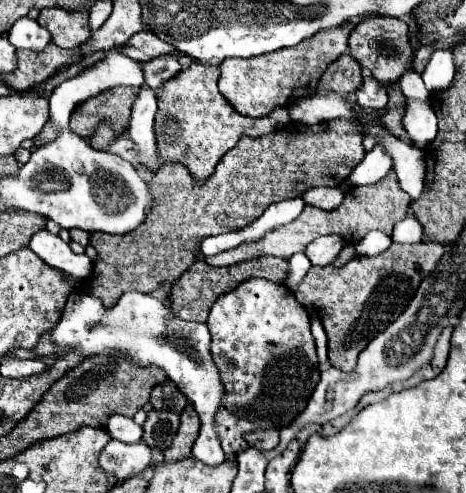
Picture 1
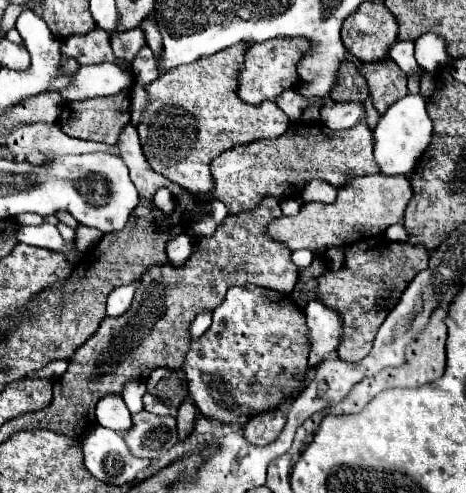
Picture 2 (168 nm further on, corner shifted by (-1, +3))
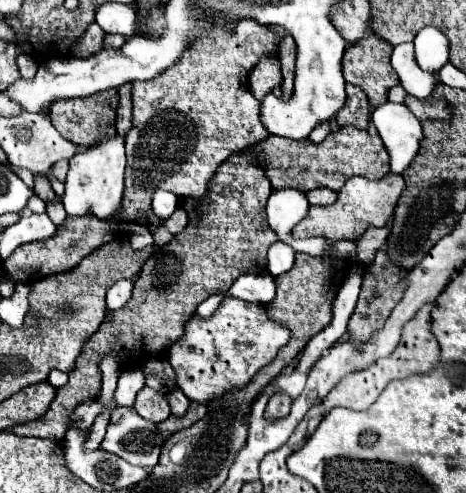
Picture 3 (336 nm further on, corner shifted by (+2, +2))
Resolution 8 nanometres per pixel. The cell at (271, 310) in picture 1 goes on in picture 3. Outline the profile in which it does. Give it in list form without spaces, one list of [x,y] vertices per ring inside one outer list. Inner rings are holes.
[[[228,295],[210,319],[194,315],[186,323],[184,337],[170,349],[168,361],[176,371],[176,383],[182,393],[194,403],[208,405],[230,389],[246,387],[262,367],[276,359],[278,351],[290,341],[290,335],[288,327],[268,317],[266,305]]]

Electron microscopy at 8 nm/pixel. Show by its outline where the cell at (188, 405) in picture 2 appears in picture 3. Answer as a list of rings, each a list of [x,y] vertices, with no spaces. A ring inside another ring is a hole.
[[[180,389],[168,393],[166,399],[168,399],[168,405],[170,405],[170,409],[172,409],[172,413],[174,413],[176,417],[184,417],[184,415],[186,415],[190,401],[186,399],[186,395],[184,395]]]

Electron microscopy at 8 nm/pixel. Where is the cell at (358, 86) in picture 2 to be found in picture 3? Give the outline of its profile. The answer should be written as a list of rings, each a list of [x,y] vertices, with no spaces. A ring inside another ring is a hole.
[[[346,83],[346,93],[348,93],[346,103],[336,115],[338,125],[340,127],[354,125],[354,127],[366,129],[370,123],[370,105],[368,105],[366,93],[362,93],[362,89],[358,89],[356,85],[350,85],[350,83]]]

